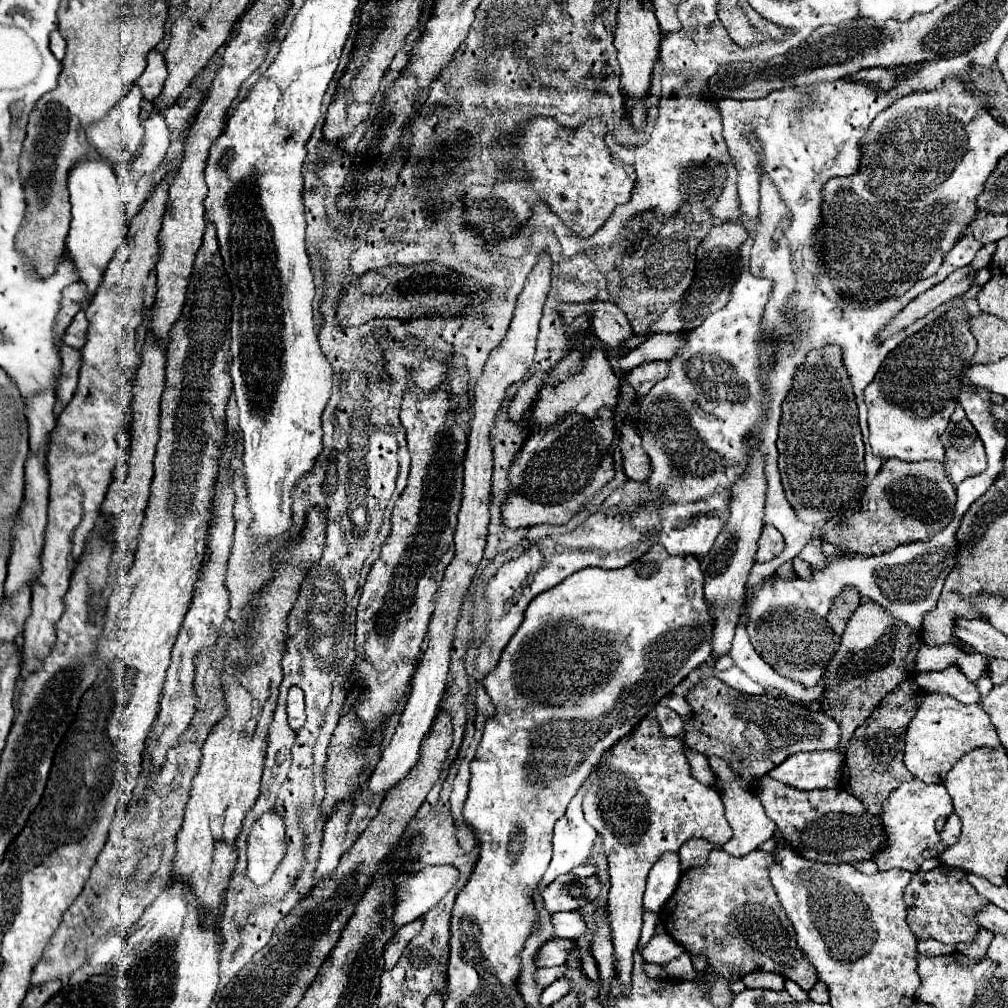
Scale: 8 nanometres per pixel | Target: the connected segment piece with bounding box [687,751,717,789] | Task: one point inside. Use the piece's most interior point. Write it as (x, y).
(699, 764)

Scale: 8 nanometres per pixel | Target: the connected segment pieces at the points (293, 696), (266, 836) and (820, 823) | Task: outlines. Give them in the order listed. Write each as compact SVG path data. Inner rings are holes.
M299 687L289 689L287 715L289 715L291 729L299 729L305 723L305 703L303 703L303 691Z
M277 813L261 815L247 839L247 877L255 885L265 885L285 855L285 825Z
M765 775L757 783L757 797L765 805L769 819L775 821L783 839L805 859L819 863L859 863L875 859L885 847L887 833L881 817L871 815L863 803L845 789L799 791Z

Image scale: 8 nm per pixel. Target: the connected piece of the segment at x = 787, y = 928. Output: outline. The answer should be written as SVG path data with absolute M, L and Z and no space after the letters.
M715 849L703 865L681 875L671 901L659 911L665 931L691 955L705 955L709 967L715 969L717 979L705 979L705 983L709 983L711 1001L717 1007L719 1003L721 1007L731 1003L729 981L737 981L743 971L759 967L795 981L803 991L817 983L815 969L797 949L795 929L779 907L769 881L769 865L771 853L751 851L745 857L733 857L723 849Z

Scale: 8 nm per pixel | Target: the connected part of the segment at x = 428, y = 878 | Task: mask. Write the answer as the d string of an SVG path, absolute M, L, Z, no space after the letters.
M453 865L425 867L419 873L409 875L407 881L399 883L393 891L395 903L389 921L395 927L401 927L423 917L445 897L445 893L455 885L457 877L459 871Z

